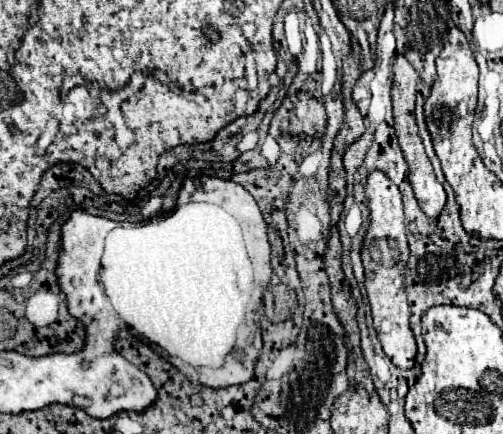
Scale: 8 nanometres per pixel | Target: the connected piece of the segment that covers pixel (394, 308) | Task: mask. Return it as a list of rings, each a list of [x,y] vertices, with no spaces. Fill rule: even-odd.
[[[374,170],[368,174],[366,182],[366,204],[370,210],[370,226],[362,242],[362,264],[366,270],[364,286],[372,308],[374,328],[378,332],[378,340],[384,348],[384,354],[392,360],[392,364],[396,364],[398,368],[412,368],[416,356],[416,340],[408,324],[410,308],[402,286],[402,274],[410,254],[404,230],[402,196],[400,190],[380,170]]]

